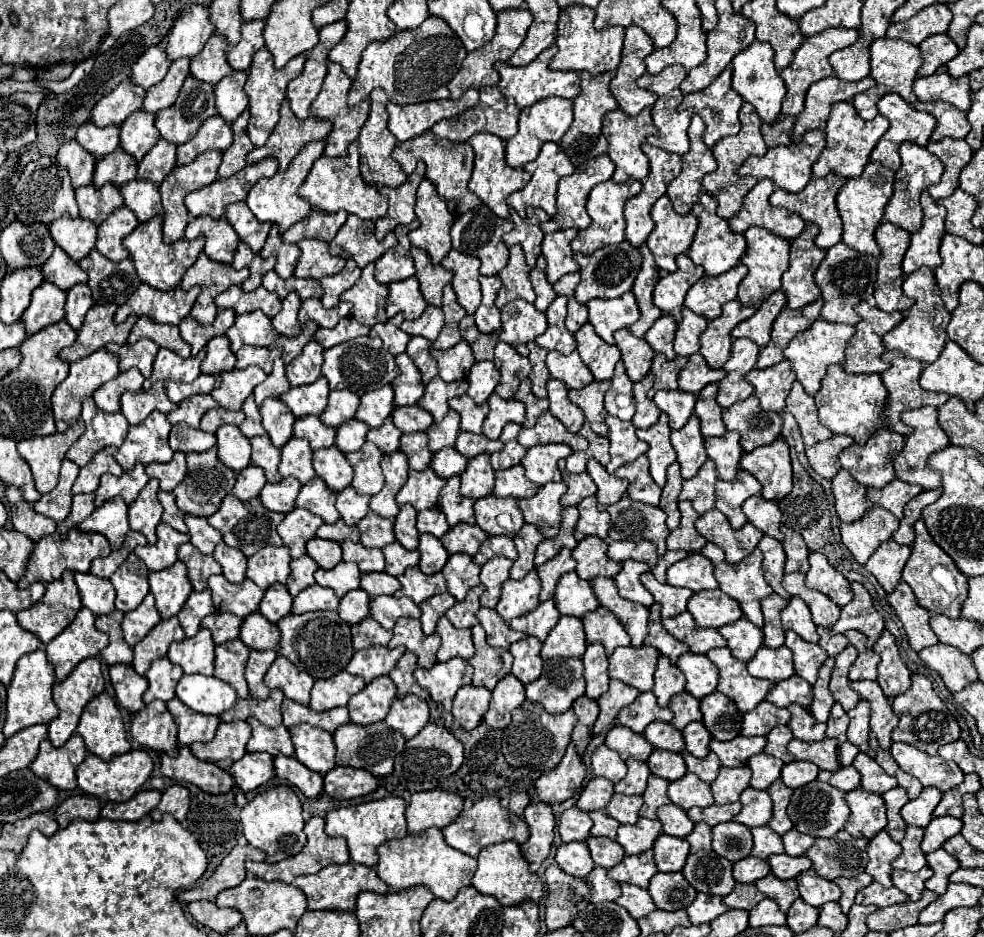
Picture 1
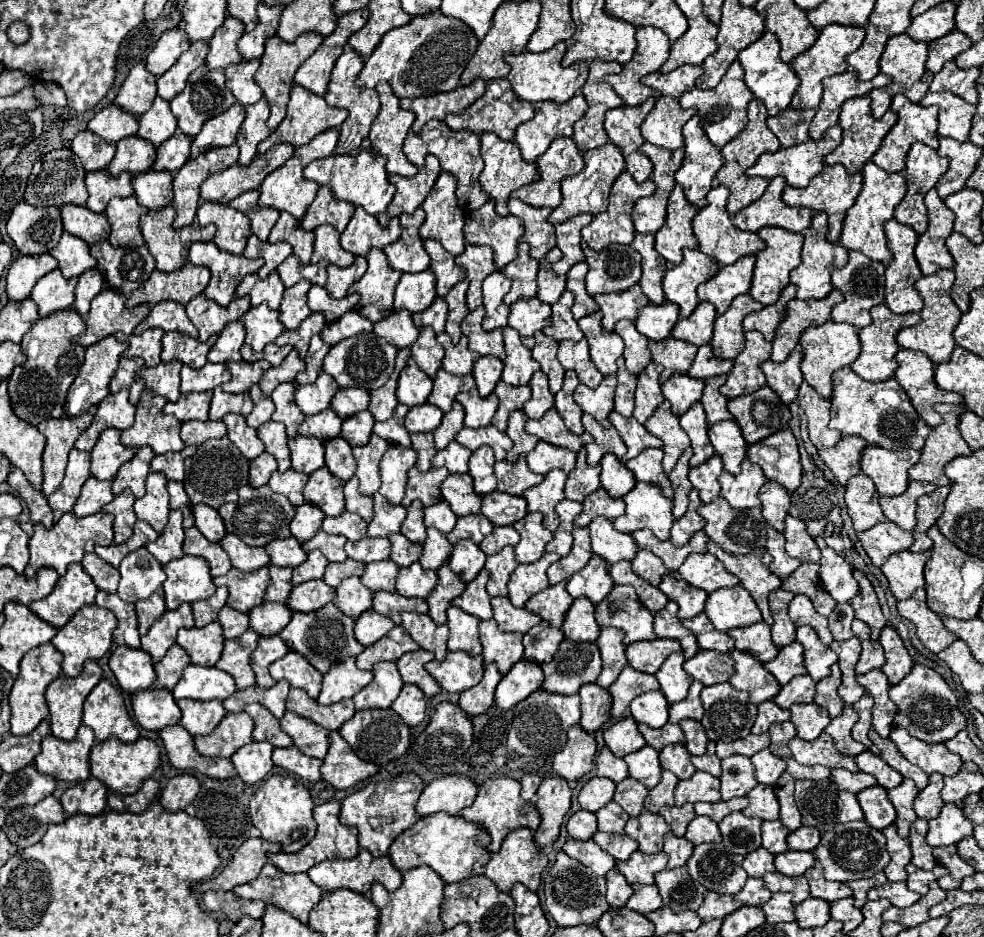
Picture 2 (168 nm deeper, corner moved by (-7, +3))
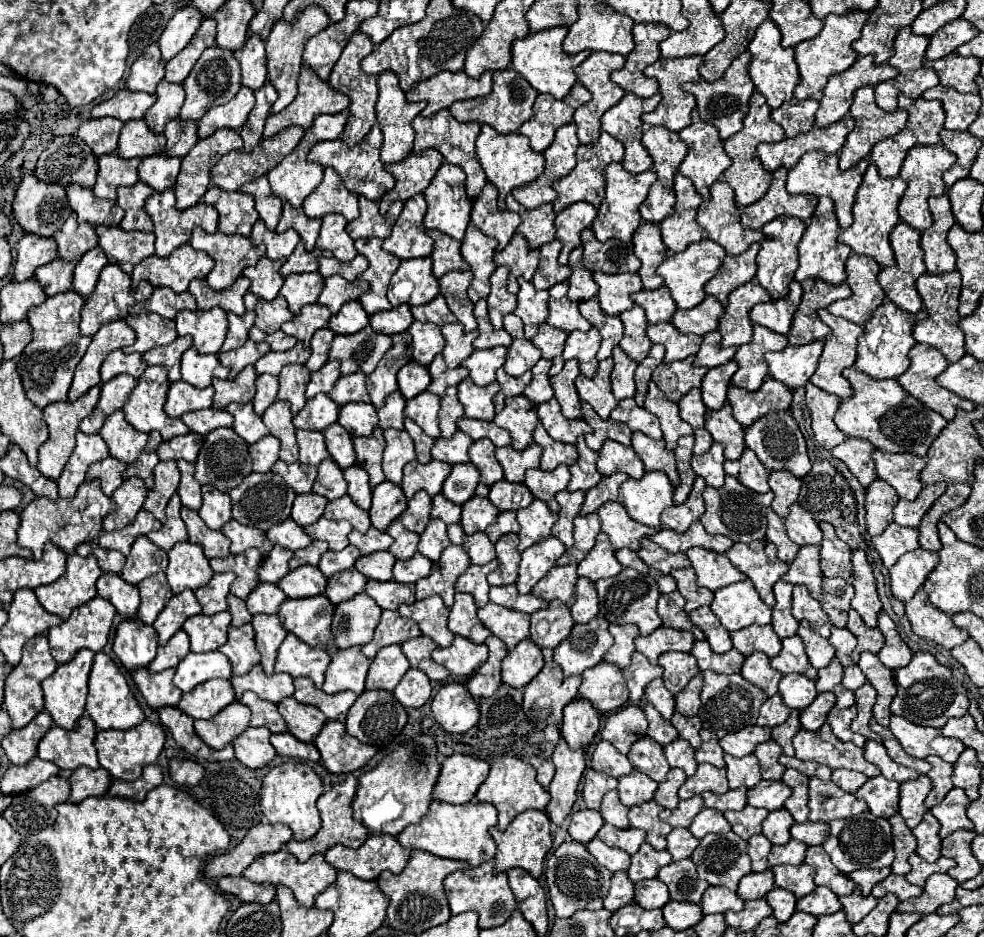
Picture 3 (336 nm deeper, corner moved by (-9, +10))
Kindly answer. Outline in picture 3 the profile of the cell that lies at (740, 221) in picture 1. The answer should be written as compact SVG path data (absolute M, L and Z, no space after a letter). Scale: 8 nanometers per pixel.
M778 168L772 174L772 182L764 198L754 202L752 206L740 208L740 218L744 228L760 230L766 222L778 218L778 216L794 216L804 222L810 220L818 198L810 194L788 194L786 192L786 168Z

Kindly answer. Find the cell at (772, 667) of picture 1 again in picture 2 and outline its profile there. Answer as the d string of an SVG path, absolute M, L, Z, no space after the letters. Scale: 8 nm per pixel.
M794 641L794 643L790 643L790 645L782 647L772 661L764 663L764 667L778 679L780 685L786 685L792 677L806 673L802 651L804 651L804 649L800 647L800 643Z

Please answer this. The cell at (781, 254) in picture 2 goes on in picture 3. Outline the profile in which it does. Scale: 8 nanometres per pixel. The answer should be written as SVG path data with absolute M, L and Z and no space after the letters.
M774 218L762 228L762 232L766 234L766 240L762 242L762 250L758 252L758 258L756 258L756 264L758 264L756 278L760 280L762 286L766 286L772 298L784 298L788 294L788 286L794 280L794 272L798 268L798 242L804 230L806 230L806 224L798 218Z

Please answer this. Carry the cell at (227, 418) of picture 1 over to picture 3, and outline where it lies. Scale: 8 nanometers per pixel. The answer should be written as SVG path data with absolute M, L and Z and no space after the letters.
M246 366L234 380L212 380L212 388L216 390L212 408L224 410L230 402L250 402L256 394L256 372L252 366Z

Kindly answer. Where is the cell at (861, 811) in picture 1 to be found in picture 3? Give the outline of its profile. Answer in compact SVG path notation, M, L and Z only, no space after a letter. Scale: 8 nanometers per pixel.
M876 776L876 778L870 778L856 792L856 798L864 800L874 816L890 818L898 812L898 802L900 802L898 786L900 784L894 780L888 780L884 776Z

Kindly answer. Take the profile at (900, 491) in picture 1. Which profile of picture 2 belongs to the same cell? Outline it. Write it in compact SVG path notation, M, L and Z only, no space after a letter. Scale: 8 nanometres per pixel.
M910 481L908 489L902 495L898 495L898 497L880 497L880 505L882 505L882 511L884 511L886 519L898 523L902 529L912 531L914 525L916 525L916 517L914 517L916 499L926 495L926 493L932 493L934 489L936 489L934 483Z

